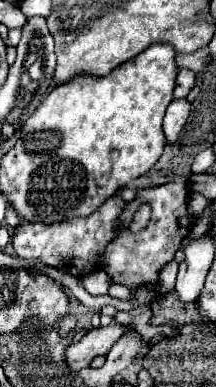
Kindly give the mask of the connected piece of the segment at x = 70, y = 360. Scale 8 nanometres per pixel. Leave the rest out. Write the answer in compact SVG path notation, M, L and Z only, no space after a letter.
M113 320L107 328L93 328L79 342L69 344L65 350L65 362L69 370L81 370L89 366L95 356L105 356L105 352L109 352L109 348L123 336L123 332L125 326Z

